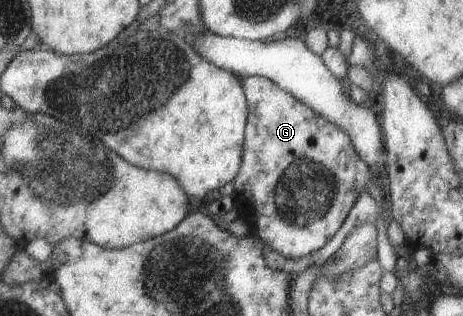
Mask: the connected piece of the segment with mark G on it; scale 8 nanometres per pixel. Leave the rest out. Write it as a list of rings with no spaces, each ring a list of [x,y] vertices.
[[[256,76],[240,79],[247,101],[241,166],[232,179],[233,205],[237,217],[246,222],[264,244],[288,259],[318,251],[342,225],[354,202],[377,171],[368,167],[354,151],[349,137],[336,125],[314,113],[307,105],[282,91],[275,83]]]

